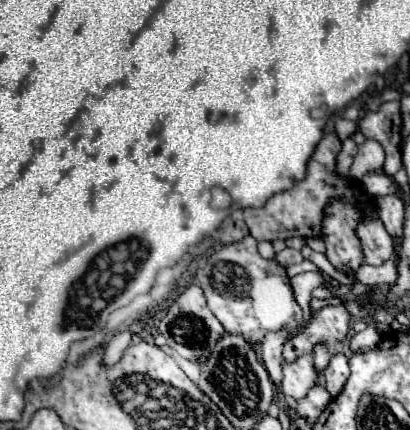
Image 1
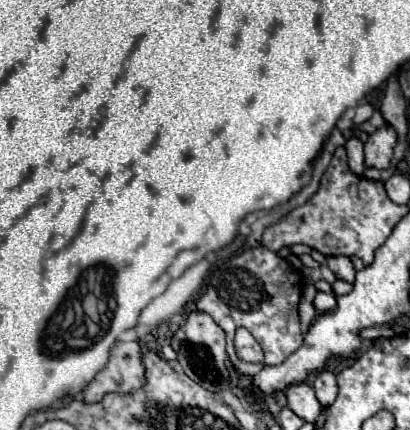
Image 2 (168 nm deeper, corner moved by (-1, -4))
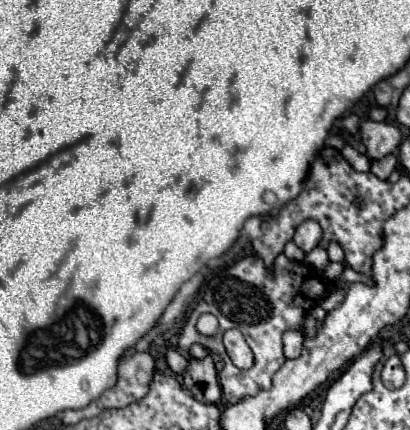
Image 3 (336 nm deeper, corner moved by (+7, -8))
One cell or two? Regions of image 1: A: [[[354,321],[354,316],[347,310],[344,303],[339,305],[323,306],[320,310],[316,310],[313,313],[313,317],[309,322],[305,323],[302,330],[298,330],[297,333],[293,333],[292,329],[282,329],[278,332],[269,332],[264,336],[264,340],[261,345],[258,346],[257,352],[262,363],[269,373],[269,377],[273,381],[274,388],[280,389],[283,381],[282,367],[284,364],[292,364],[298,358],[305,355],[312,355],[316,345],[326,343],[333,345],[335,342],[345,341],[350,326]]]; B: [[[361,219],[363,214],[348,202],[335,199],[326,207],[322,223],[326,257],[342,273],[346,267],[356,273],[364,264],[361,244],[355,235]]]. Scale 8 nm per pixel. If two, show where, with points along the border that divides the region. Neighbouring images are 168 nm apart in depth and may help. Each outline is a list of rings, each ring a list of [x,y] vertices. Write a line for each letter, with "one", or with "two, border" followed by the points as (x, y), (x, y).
A: two, border (293, 333), (283, 342), (281, 350), (281, 363), (283, 365)
B: one

